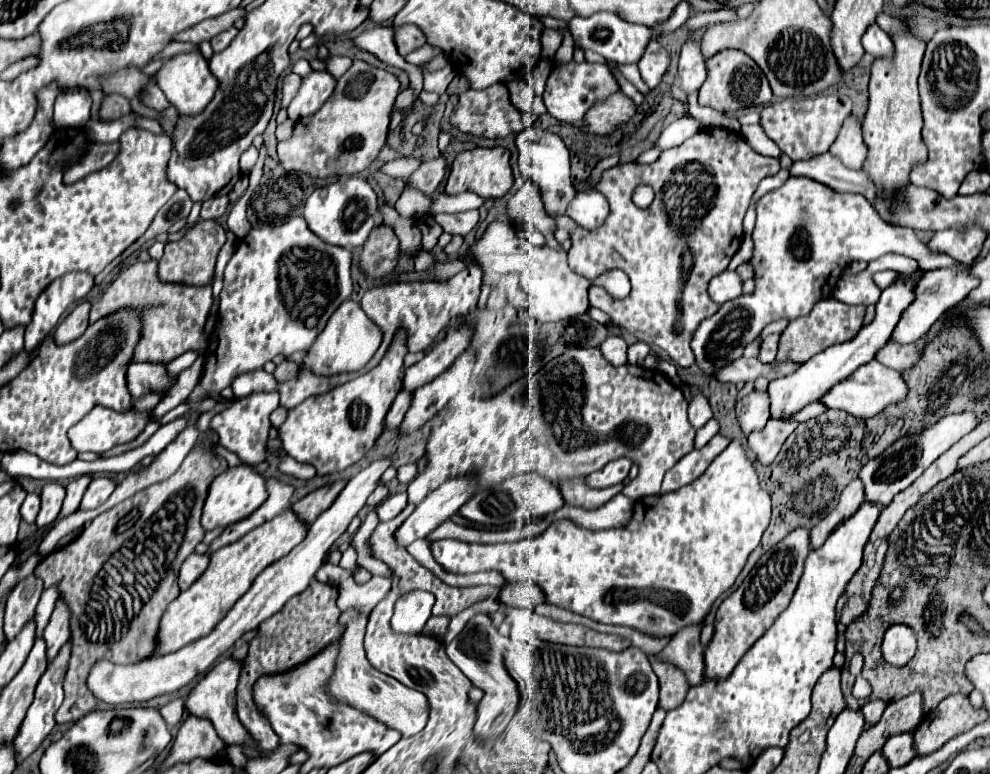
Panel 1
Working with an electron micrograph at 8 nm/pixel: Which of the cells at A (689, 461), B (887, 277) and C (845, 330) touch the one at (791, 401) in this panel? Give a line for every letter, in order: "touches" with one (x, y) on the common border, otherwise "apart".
A: apart
B: touches (890, 284)
C: touches (832, 344)

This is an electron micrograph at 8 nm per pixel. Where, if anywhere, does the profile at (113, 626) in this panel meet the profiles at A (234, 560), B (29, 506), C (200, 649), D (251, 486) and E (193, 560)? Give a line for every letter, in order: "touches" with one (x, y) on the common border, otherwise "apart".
A: touches (160, 621)
B: apart
C: touches (115, 663)
D: touches (206, 499)
E: touches (179, 570)

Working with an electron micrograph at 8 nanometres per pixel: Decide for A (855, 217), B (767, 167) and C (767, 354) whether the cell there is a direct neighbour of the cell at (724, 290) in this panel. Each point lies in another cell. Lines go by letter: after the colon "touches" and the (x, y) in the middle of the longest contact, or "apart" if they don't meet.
A: touches (732, 299)
B: touches (708, 285)
C: apart

